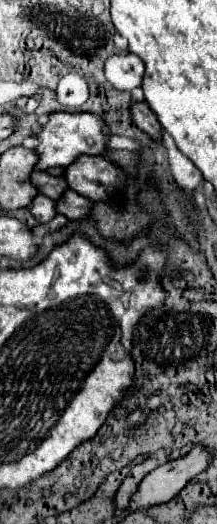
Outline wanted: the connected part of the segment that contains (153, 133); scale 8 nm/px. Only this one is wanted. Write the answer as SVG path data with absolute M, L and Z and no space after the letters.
M132 101L130 105L130 115L132 115L132 121L138 129L146 131L150 137L158 139L160 137L160 123L156 119L156 115L152 115L152 109L144 103L144 101Z

